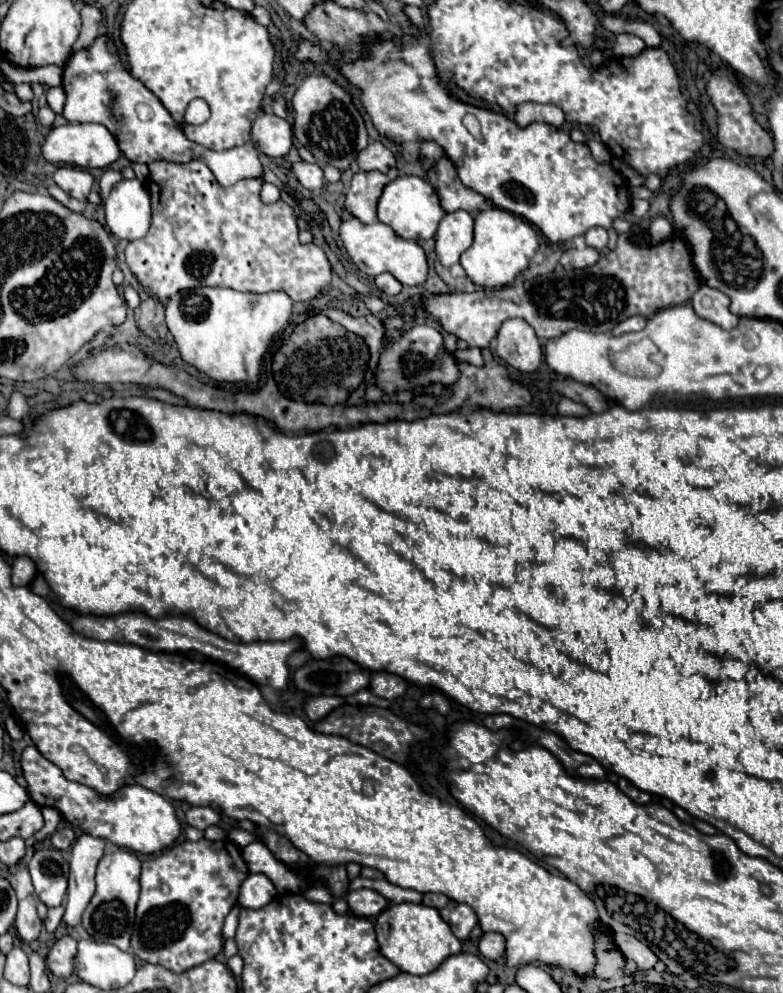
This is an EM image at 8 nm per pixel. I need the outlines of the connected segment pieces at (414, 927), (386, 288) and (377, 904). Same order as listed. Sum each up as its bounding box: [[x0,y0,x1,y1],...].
[[376,902,462,974],[376,272,402,296],[346,888,388,918]]

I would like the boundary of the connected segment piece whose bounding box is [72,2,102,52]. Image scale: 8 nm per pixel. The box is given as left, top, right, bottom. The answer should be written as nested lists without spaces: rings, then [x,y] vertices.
[[[88,2],[84,4],[84,8],[80,10],[80,16],[82,16],[82,30],[80,30],[80,36],[78,40],[74,42],[72,50],[80,50],[80,48],[88,48],[94,38],[100,34],[100,22],[102,22],[102,12],[98,10],[98,6],[94,2]]]

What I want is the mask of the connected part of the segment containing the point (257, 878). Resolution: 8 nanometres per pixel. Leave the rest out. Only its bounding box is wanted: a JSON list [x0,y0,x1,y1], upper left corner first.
[238,874,276,908]

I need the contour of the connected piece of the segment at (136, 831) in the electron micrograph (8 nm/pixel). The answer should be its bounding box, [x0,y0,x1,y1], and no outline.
[22,746,180,856]

